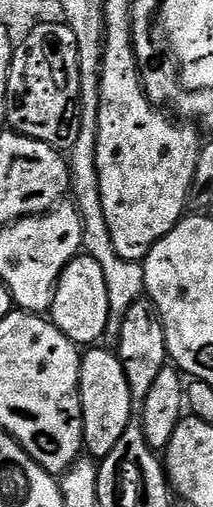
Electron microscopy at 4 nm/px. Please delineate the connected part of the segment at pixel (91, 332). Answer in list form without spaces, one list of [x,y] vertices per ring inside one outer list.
[[[79,254],[63,270],[53,295],[51,323],[73,344],[93,346],[109,328],[111,302],[107,298],[107,278],[103,278],[103,266],[88,254]]]

